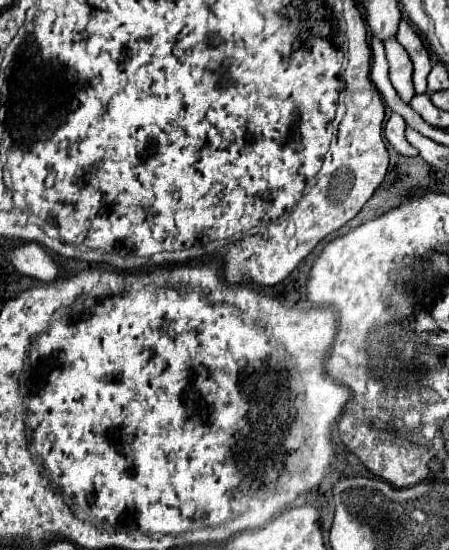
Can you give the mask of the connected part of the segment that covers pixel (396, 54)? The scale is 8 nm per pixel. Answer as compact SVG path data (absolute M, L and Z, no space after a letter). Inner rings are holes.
M385 39L385 51L387 51L387 61L389 61L389 75L391 75L391 83L397 89L399 97L409 103L411 97L415 95L413 91L413 81L411 81L411 73L413 73L413 63L409 59L409 53L401 47L401 43L397 39Z

